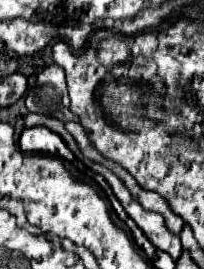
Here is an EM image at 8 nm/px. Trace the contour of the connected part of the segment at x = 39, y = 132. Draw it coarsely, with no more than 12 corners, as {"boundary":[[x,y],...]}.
{"boundary":[[25,128],[19,148],[49,154],[76,159],[57,134],[47,128]]}

